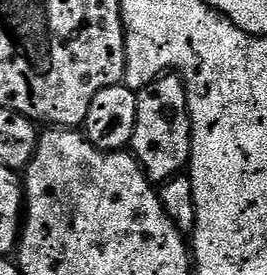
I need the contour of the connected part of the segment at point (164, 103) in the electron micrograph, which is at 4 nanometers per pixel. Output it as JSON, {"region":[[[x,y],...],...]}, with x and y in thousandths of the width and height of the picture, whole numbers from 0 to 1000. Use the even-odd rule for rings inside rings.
{"region":[[[610,269],[543,320],[513,324],[513,338],[509,473],[494,487],[483,535],[566,658],[648,655],[708,600],[727,513],[697,295],[667,269]]]}

